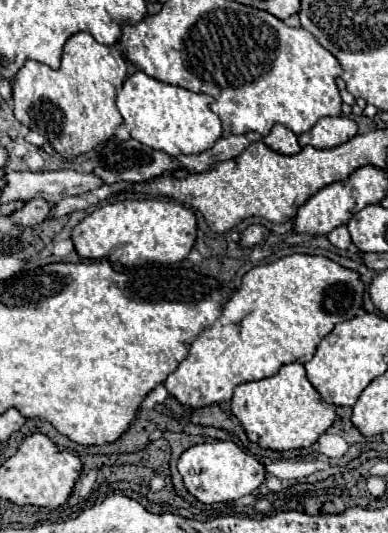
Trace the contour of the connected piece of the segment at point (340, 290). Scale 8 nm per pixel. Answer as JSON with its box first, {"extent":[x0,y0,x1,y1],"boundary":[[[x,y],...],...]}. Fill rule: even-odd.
{"extent":[164,255,366,407],"boundary":[[[288,255],[268,265],[258,265],[246,273],[242,287],[226,301],[220,319],[200,337],[196,337],[188,357],[174,373],[168,375],[164,387],[180,403],[190,407],[206,407],[212,403],[230,401],[236,385],[272,377],[282,365],[292,361],[310,361],[320,341],[334,329],[336,323],[348,321],[364,311],[364,295],[366,285],[362,283],[358,271],[342,267],[322,255]]]}

